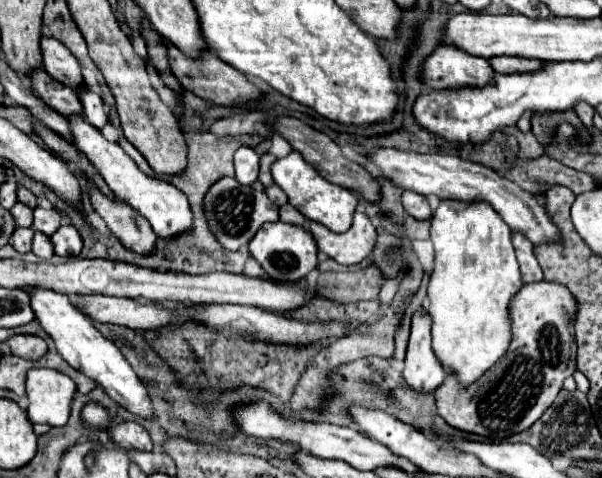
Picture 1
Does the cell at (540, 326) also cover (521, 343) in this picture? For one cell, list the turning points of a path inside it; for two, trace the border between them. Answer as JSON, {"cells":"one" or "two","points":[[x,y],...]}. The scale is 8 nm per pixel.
{"cells":"one","points":[[526,330]]}

